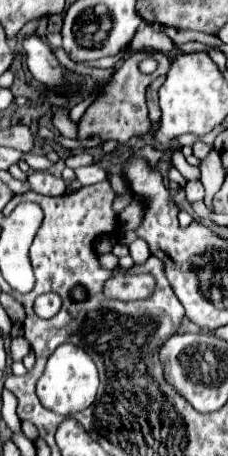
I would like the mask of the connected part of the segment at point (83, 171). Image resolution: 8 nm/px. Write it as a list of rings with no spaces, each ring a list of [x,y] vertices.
[[[89,165],[89,167],[81,167],[81,169],[75,169],[75,175],[77,175],[77,179],[79,179],[83,185],[91,185],[91,183],[101,181],[103,167],[101,167],[101,165]]]

